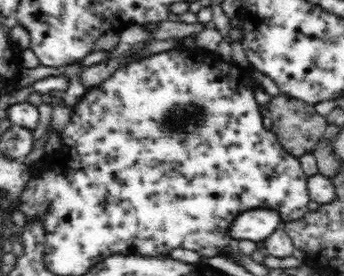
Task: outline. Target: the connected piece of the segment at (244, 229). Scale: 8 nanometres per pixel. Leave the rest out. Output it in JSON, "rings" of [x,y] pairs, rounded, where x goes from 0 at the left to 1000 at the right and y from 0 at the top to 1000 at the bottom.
{"rings":[[[730,757],[701,764],[663,826],[663,855],[686,877],[733,870],[756,888],[788,844],[823,826],[802,761]]]}

